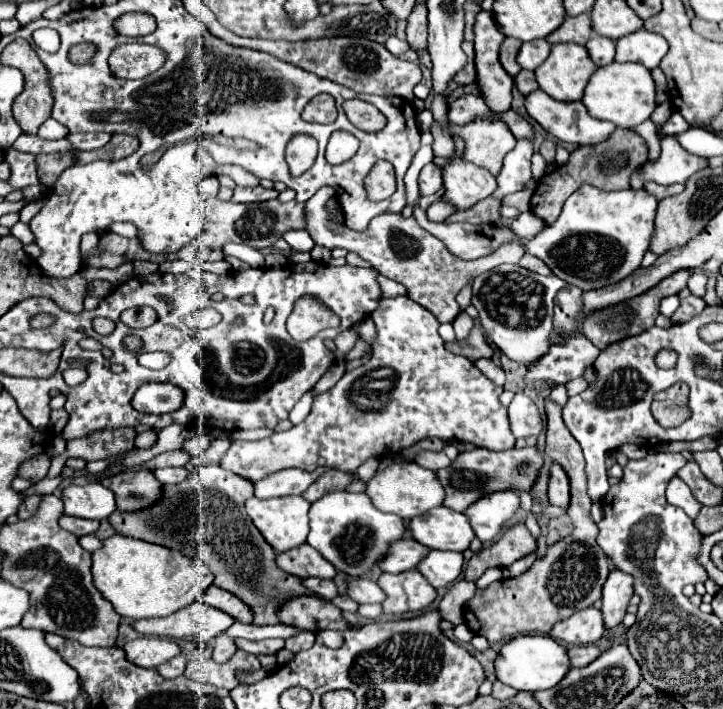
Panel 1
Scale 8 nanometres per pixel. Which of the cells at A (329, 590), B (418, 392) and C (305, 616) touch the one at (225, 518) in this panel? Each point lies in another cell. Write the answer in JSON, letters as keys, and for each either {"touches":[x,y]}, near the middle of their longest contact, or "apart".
{"A":{"touches":[305,587]},"B":{"touches":[236,473]},"C":{"touches":[287,600]}}

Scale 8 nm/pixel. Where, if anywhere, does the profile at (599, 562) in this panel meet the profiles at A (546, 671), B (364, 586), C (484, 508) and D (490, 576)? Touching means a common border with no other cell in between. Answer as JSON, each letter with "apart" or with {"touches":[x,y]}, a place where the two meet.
{"A":{"touches":[527,634]},"B":"apart","C":"apart","D":{"touches":[490,583]}}

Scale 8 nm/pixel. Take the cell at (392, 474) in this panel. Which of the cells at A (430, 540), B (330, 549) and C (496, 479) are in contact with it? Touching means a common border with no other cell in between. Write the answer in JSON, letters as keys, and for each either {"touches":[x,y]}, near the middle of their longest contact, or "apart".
{"A":{"touches":[424,513]},"B":{"touches":[382,510]},"C":{"touches":[442,486]}}

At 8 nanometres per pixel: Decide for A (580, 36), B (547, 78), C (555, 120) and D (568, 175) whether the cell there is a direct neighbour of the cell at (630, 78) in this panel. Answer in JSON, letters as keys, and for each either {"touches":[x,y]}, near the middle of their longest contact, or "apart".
{"A":"apart","B":{"touches":[587,83]},"C":{"touches":[597,117]},"D":{"touches":[624,127]}}

